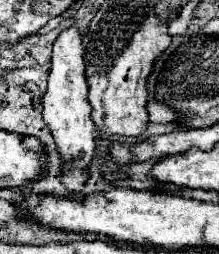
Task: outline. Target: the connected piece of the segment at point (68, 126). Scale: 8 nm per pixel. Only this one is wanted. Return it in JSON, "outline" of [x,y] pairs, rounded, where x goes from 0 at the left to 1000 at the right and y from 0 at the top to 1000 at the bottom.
{"outline":[[[347,110],[292,118],[256,165],[247,165],[247,205],[237,205],[237,260],[219,291],[219,354],[192,386],[201,409],[201,480],[219,488],[256,591],[283,622],[283,724],[320,764],[365,764],[393,709],[402,709],[402,661],[429,614],[438,583],[438,512],[429,480],[411,465],[420,417],[393,394],[402,370],[402,331],[384,299],[384,181],[365,126]]]}

